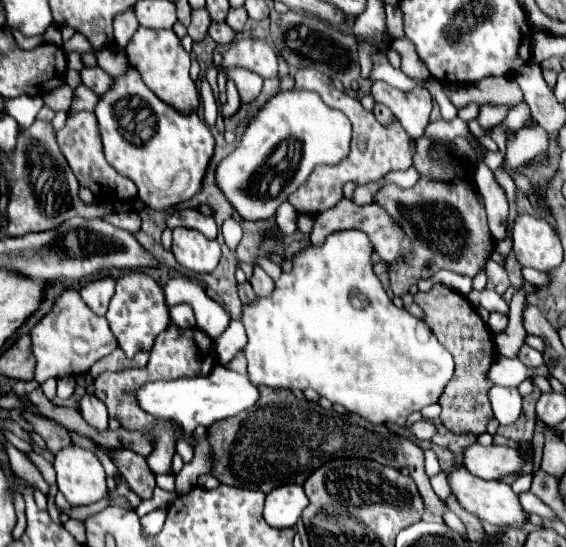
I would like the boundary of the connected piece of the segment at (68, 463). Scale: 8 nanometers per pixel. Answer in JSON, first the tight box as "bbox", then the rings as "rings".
{"bbox":[54,446,108,506],"rings":[[[68,446],[54,460],[58,490],[72,506],[88,506],[108,496],[106,472],[92,450]]]}

